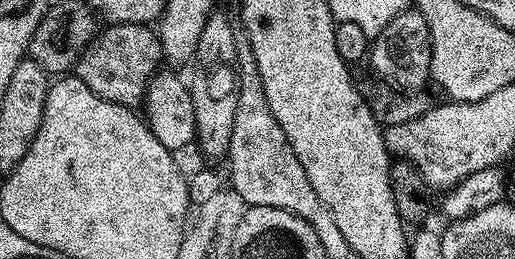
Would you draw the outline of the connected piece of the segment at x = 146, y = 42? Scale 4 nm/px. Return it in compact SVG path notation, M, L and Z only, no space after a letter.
M118 24L108 25L110 28L98 31L93 41L86 46L75 65L75 75L99 98L107 98L116 104L137 106L144 101L149 83L162 67L163 51L161 38L156 31L152 32L149 24Z

